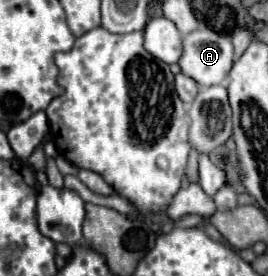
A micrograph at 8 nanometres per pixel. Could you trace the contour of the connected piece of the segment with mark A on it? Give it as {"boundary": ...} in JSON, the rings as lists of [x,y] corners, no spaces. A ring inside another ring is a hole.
{"boundary":[[[200,29],[188,33],[184,39],[184,53],[178,61],[182,73],[196,79],[202,87],[226,83],[226,73],[234,63],[234,47],[228,37]]]}

